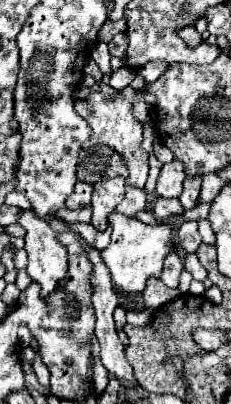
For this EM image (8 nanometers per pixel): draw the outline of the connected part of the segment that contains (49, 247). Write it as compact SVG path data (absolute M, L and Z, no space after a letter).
M22 210L18 224L26 228L26 246L28 252L28 276L32 282L40 284L40 296L48 296L58 288L62 276L68 268L68 252L60 244L58 234L50 230L50 224L38 220L32 210Z

